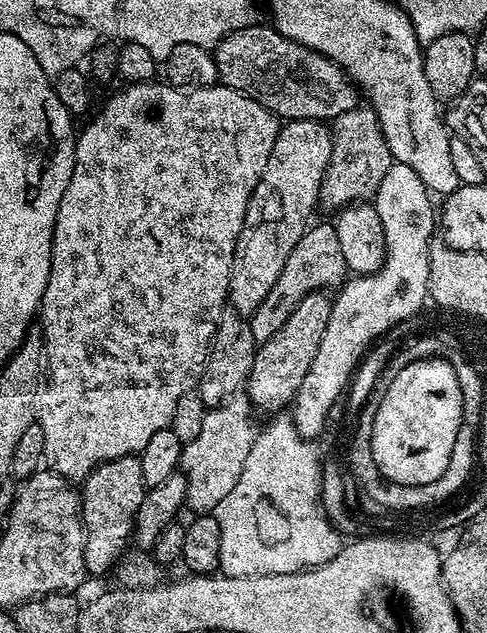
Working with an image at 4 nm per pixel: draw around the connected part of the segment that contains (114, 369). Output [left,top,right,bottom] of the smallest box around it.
[37,80,281,483]

